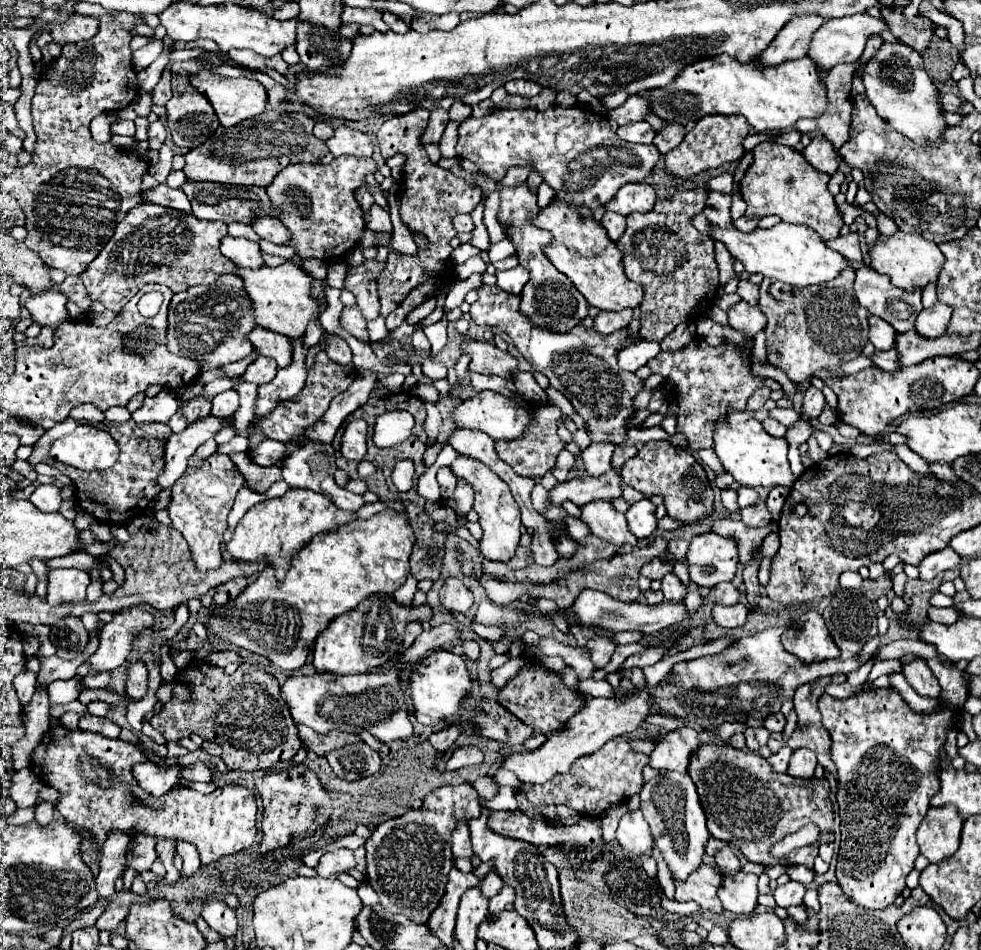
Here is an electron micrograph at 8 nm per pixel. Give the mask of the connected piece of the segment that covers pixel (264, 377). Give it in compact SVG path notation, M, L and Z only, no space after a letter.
M258 356L256 362L252 362L252 364L246 368L244 378L246 378L248 382L254 382L254 384L260 386L260 384L266 384L266 382L274 380L276 370L278 370L278 366L276 366L276 362L274 362L272 358L262 358L262 356Z

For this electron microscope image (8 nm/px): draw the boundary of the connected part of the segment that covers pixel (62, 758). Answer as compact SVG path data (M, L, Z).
M64 726L50 728L44 734L38 748L30 756L32 772L44 784L48 784L60 792L56 810L72 826L78 826L78 828L90 832L90 836L96 844L104 844L110 830L120 830L128 836L152 836L156 840L188 842L188 844L196 846L202 866L214 864L220 858L242 852L254 844L258 806L256 806L256 796L250 788L244 788L238 784L228 784L228 786L218 788L212 794L200 794L192 788L170 788L162 796L152 796L138 784L138 780L132 774L132 768L140 762L148 762L148 758L144 752L140 752L130 742L124 742L120 738L110 740L106 736L98 736L92 732L82 732L82 730L68 730Z

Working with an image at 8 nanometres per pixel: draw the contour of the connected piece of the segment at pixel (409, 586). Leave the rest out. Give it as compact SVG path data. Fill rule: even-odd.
M408 576L408 580L406 580L406 582L404 582L404 584L402 584L394 594L392 594L400 606L408 606L408 604L412 602L414 592L418 590L416 584L418 584L418 582L416 582L412 576Z

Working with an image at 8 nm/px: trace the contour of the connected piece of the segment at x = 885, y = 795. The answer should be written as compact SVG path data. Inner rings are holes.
M894 688L862 690L850 698L838 700L822 694L818 700L822 724L832 738L832 760L838 766L838 806L840 806L840 854L836 878L846 898L866 910L890 906L906 888L906 876L918 858L916 830L924 820L930 798L940 790L940 756L950 728L958 728L962 710L940 704L932 714L914 712Z

